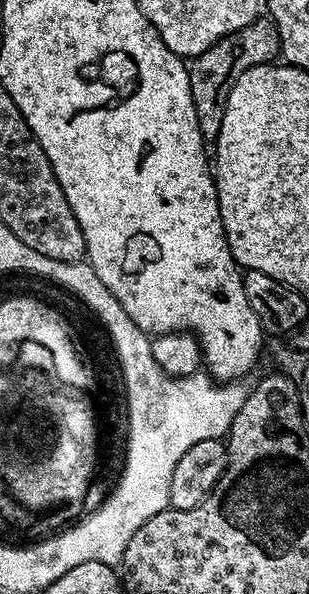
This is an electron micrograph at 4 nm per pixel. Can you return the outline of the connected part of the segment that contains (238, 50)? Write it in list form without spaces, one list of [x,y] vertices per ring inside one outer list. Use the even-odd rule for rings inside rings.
[[[260,18],[249,27],[223,36],[213,46],[194,57],[189,64],[190,93],[197,113],[198,129],[204,141],[213,142],[219,136],[221,120],[224,118],[224,104],[236,78],[245,70],[259,63],[276,59],[280,55],[280,35],[267,18]]]

